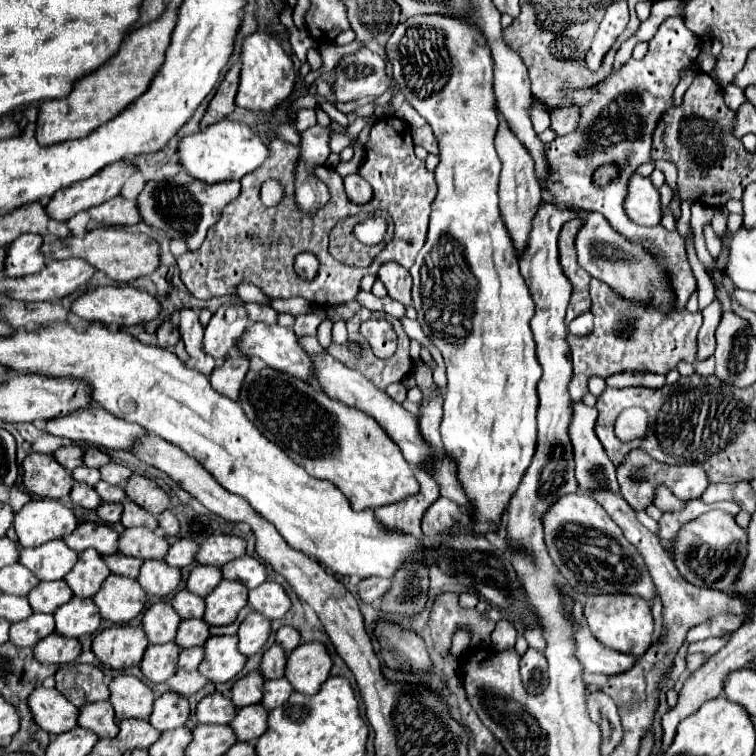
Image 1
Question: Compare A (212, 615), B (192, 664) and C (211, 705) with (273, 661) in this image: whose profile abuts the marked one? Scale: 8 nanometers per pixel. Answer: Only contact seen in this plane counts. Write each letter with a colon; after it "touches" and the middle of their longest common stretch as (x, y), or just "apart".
A: apart
B: apart
C: apart

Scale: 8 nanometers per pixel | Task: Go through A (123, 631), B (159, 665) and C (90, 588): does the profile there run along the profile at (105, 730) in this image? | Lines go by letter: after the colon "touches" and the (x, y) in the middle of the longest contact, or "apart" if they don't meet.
A: apart
B: apart
C: apart

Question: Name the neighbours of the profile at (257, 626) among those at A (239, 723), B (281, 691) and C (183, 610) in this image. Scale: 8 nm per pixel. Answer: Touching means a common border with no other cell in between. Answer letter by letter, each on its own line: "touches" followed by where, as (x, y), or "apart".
A: apart
B: apart
C: apart

